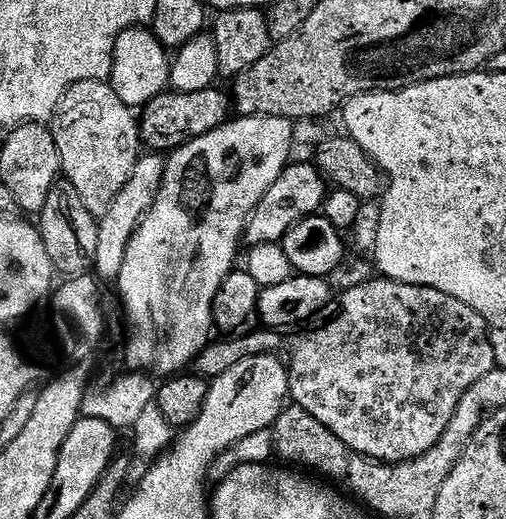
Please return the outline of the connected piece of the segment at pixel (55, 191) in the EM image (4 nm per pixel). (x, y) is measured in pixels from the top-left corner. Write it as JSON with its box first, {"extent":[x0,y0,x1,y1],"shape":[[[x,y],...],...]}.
{"extent":[38,180,98,276],"shape":[[[57,180],[46,196],[46,204],[38,215],[38,229],[42,244],[46,244],[46,256],[50,256],[52,269],[57,275],[73,276],[89,273],[92,257],[98,248],[98,218],[82,204],[74,184],[67,180]]]}

